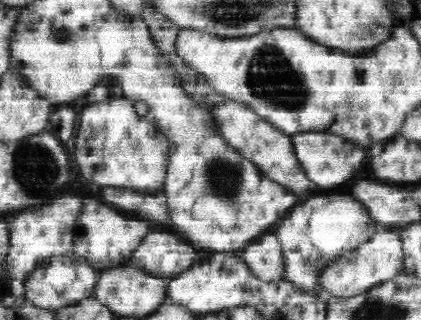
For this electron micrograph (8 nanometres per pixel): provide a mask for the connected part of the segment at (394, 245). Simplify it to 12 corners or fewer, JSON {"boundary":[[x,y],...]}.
{"boundary":[[381,228],[328,265],[328,297],[349,298],[402,273],[399,230]]}

